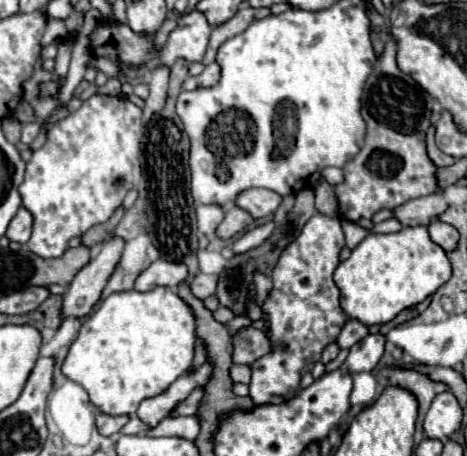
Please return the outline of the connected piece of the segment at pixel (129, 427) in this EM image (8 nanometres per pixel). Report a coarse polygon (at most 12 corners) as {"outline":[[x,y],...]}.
{"outline":[[137,416],[121,428],[121,434],[145,434],[151,426]]}

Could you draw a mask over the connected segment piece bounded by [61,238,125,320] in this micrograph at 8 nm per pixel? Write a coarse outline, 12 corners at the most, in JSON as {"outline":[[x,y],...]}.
{"outline":[[109,238],[63,294],[61,318],[99,302],[125,242]]}

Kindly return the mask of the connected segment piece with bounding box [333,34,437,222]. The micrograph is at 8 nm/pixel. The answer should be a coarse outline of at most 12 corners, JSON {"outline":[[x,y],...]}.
{"outline":[[389,34],[361,96],[365,146],[333,186],[339,216],[437,192],[433,96]]}

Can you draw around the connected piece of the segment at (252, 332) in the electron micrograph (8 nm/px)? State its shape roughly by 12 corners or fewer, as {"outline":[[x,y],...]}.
{"outline":[[257,328],[233,336],[233,362],[253,364],[273,350]]}

